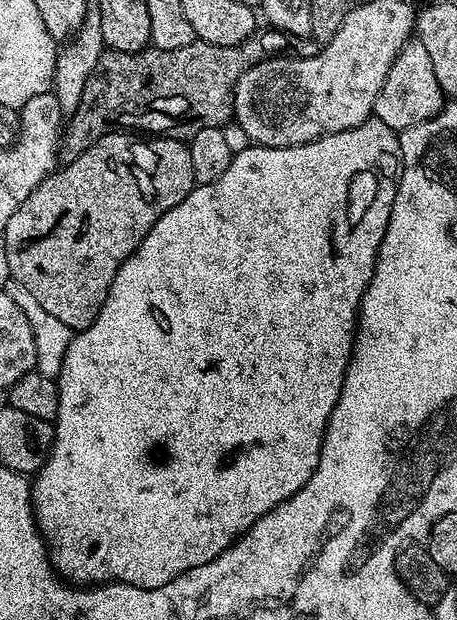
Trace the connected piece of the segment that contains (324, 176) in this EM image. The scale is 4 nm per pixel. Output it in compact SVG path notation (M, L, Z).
M369 118L366 122L362 122L350 130L342 130L338 134L323 136L298 146L286 146L285 148L247 147L242 149L241 152L239 149L233 155L230 166L222 172L222 178L218 178L214 182L197 184L190 194L186 194L186 198L182 198L182 202L178 202L178 206L166 210L162 214L162 218L158 218L158 222L154 222L150 234L146 234L146 238L142 238L142 242L134 250L134 254L130 254L130 258L126 258L126 262L122 262L118 274L114 274L114 282L110 286L108 297L98 314L98 318L94 318L90 327L79 329L73 335L70 346L66 350L66 358L62 362L62 370L59 376L55 377L58 386L58 414L54 421L56 433L54 434L50 454L44 459L44 464L39 472L35 473L34 479L31 481L32 512L36 516L36 524L40 527L40 534L50 549L53 568L65 581L71 582L73 585L99 586L101 584L123 582L135 588L166 586L166 582L178 578L186 570L194 570L194 566L206 566L206 562L218 558L218 554L222 554L234 541L239 540L250 526L254 526L254 522L258 522L258 518L262 518L270 510L274 510L274 506L286 502L286 498L298 494L298 490L302 490L302 486L306 486L306 482L310 482L310 478L318 466L318 458L324 441L324 431L328 425L330 414L338 402L338 394L342 390L344 375L352 357L352 343L356 341L356 325L360 318L360 303L366 294L366 286L370 286L370 278L374 274L374 266L380 253L382 238L386 234L386 226L390 222L390 210L394 202L396 186L400 182L400 169L402 167L400 162L400 138L397 129L386 126L386 122L381 120Z

